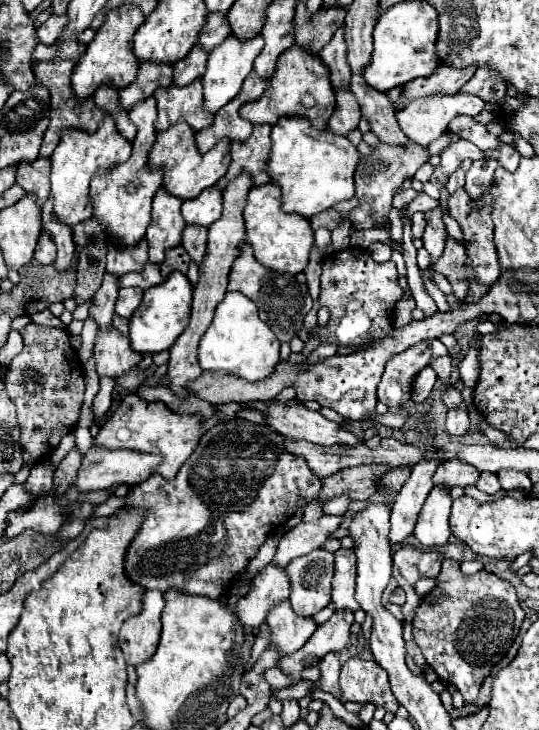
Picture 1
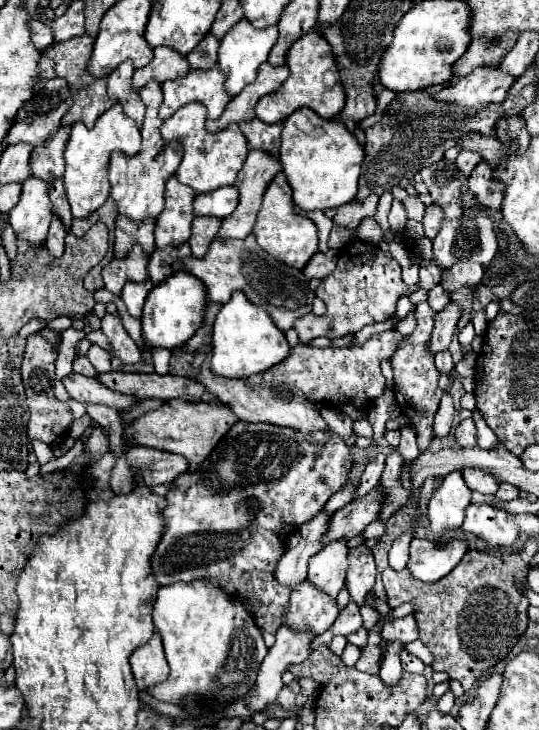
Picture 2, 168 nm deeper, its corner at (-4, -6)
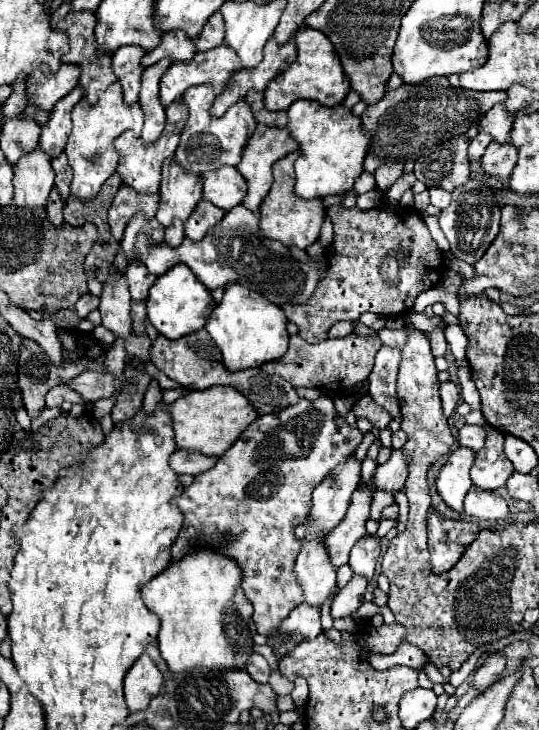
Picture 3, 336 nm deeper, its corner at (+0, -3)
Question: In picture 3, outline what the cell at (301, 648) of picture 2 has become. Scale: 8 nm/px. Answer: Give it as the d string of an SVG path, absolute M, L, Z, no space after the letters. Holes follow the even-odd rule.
M306 602L298 604L280 626L280 634L284 636L284 640L290 640L292 634L302 634L306 640L314 640L320 632L320 608Z

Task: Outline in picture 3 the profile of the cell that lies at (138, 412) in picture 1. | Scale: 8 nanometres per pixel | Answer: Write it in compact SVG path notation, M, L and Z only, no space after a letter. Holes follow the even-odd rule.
M214 386L208 390L192 390L170 406L174 420L174 434L178 448L198 450L206 456L222 456L242 434L242 430L256 420L254 406L236 388Z

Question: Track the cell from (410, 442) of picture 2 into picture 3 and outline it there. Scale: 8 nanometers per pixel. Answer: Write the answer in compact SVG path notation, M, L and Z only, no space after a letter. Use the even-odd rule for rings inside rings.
M382 346L376 354L374 370L368 376L370 396L376 400L378 406L386 408L392 414L392 418L400 416L400 404L396 398L398 366L400 366L400 350Z

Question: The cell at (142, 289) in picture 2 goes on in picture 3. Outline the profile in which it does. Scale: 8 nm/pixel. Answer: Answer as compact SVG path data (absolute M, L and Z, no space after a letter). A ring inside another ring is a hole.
M130 262L128 268L126 268L126 278L128 278L128 284L130 284L132 302L146 300L150 286L156 282L156 276L150 274L142 262L136 262L136 264Z

